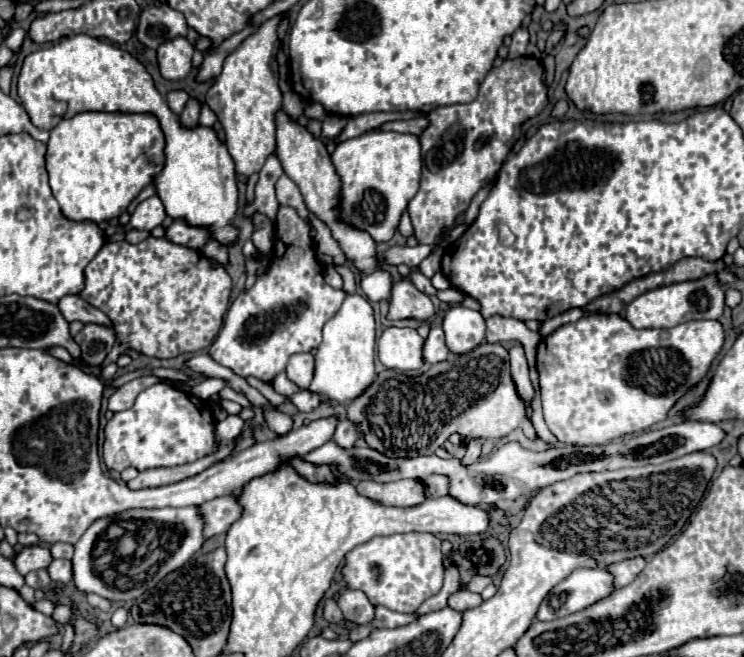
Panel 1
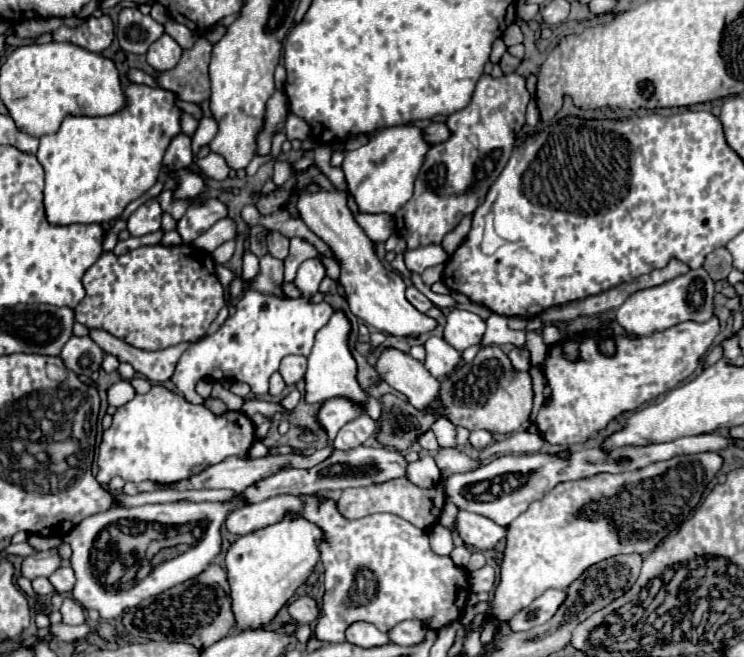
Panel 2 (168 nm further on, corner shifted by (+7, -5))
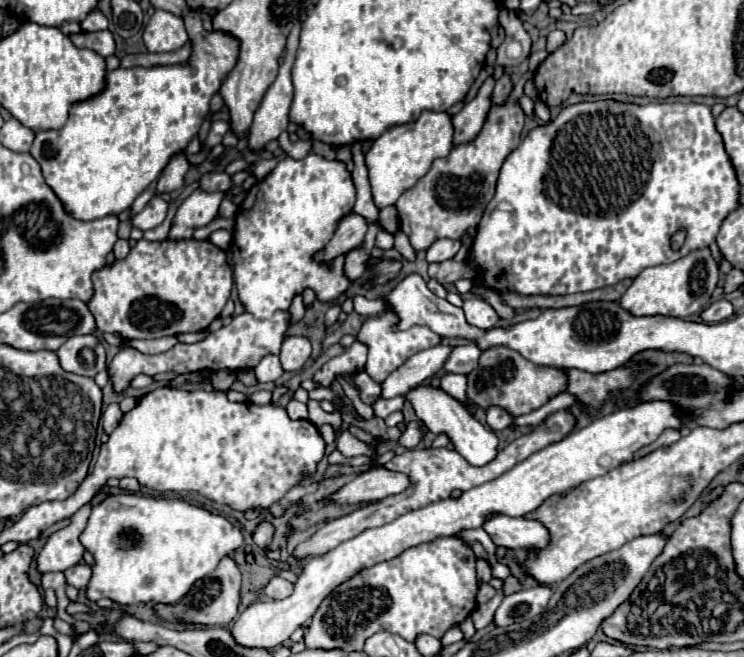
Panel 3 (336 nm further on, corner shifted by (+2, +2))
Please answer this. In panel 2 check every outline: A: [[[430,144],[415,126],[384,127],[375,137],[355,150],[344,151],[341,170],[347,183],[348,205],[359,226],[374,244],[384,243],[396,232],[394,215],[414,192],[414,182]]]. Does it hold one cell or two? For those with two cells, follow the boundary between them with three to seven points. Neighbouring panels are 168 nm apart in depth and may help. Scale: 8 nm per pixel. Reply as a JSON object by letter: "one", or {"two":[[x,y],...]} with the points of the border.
{"A":{"two":[[348,195],[352,197],[356,208],[362,213],[388,213],[393,215]]}}

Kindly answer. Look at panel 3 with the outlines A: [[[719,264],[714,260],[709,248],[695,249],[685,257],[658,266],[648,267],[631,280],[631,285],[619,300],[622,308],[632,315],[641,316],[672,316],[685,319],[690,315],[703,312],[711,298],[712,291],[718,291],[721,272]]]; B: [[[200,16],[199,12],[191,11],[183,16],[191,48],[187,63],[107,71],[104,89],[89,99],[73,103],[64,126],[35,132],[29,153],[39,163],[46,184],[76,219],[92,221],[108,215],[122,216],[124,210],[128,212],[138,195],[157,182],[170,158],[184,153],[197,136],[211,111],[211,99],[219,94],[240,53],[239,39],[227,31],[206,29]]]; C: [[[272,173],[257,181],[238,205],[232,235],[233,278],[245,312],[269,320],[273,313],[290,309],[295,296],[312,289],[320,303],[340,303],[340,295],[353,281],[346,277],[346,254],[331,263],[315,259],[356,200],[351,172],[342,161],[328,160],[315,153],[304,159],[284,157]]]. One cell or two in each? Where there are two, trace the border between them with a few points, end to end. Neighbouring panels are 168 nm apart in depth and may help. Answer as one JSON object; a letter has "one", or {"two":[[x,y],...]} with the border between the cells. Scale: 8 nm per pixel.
{"A":"one","B":"one","C":"one"}

